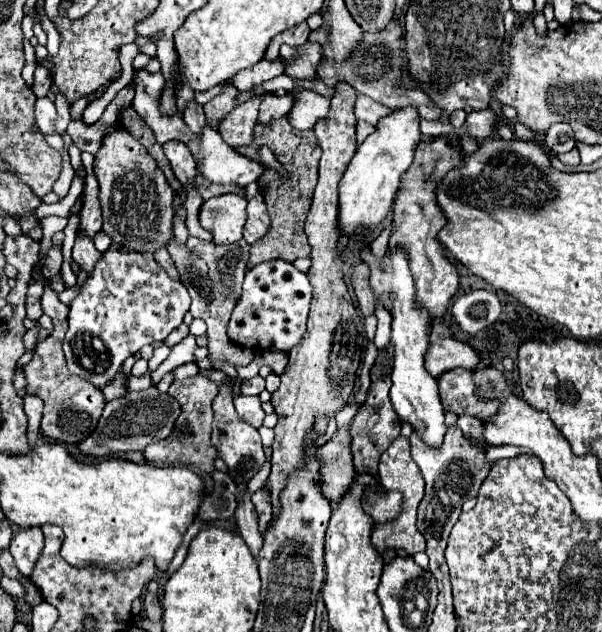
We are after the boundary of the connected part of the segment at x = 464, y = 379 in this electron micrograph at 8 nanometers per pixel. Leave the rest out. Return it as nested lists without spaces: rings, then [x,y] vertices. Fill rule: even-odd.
[[[456,367],[452,371],[446,371],[438,377],[438,389],[440,389],[440,401],[446,411],[452,411],[456,415],[472,415],[478,419],[490,419],[498,413],[500,403],[498,401],[486,401],[480,395],[476,395],[476,383],[474,383],[474,371]]]

